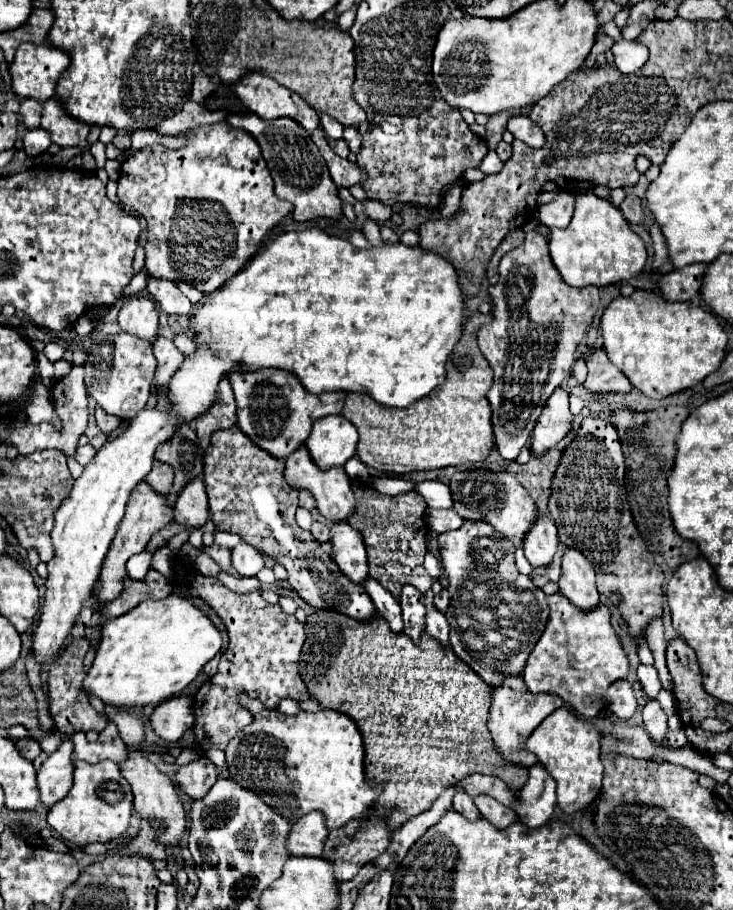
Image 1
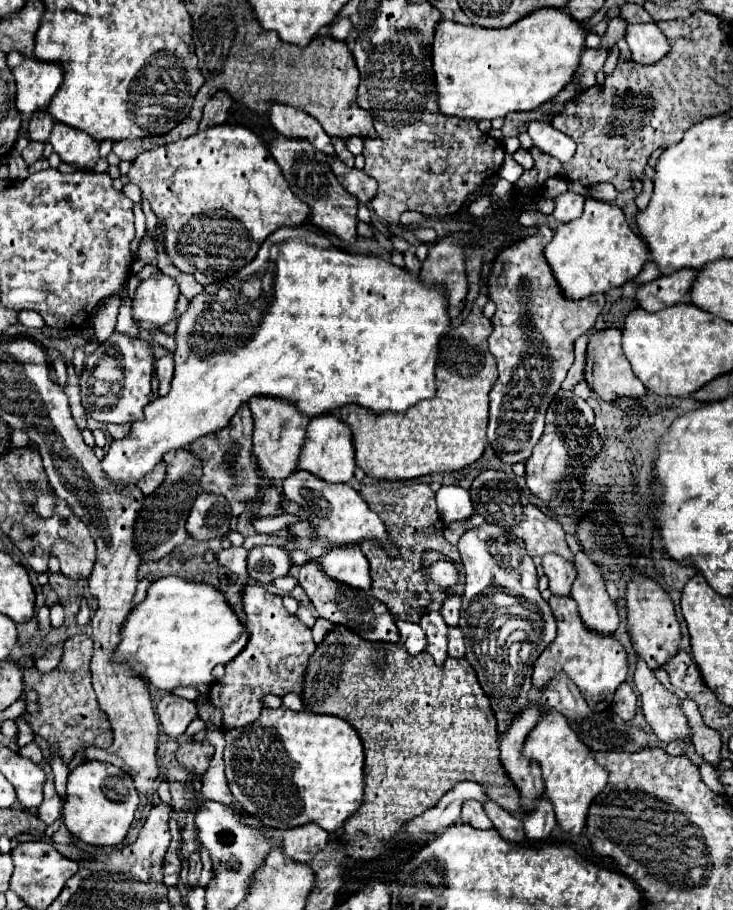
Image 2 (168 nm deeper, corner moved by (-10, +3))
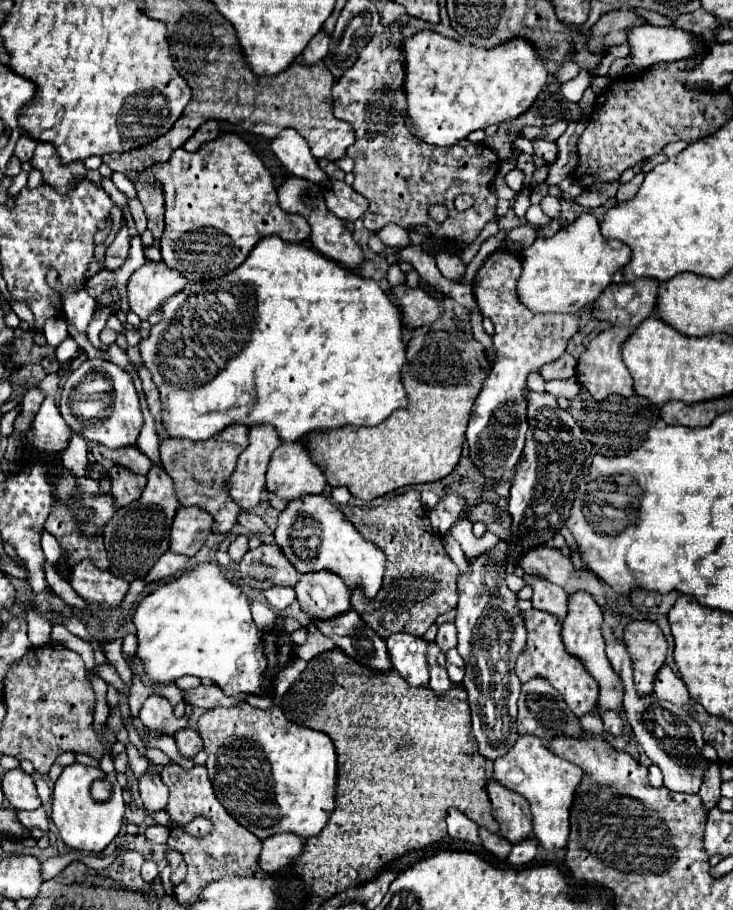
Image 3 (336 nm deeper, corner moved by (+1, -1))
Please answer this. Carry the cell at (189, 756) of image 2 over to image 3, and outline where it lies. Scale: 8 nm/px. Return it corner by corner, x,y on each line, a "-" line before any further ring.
193,728
177,730
177,732
173,734
173,738
175,738
175,742
177,742
179,752
181,752
183,756
187,756
187,758
193,758
199,750
203,750
203,740
201,740
199,732
193,730

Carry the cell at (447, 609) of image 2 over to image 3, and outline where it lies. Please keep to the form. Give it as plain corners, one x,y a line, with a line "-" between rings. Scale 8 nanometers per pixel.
441,624
435,642
441,648
441,652
447,652
447,650
455,648
457,646
457,632
455,632
453,624

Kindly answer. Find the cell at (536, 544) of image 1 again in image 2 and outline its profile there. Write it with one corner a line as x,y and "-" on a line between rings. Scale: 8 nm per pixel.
546,554
546,556
542,556
542,566
544,566
544,572
550,580
552,594
568,596
572,582
576,578
572,562
562,558
560,554

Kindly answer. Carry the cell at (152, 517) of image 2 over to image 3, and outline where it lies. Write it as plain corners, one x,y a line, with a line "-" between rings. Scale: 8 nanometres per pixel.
153,466
147,474
147,486
139,498
139,506
129,504
125,508
117,508
113,520
105,526
103,540
111,562
109,572
127,582
145,578
159,556
169,550
169,528
177,508
179,504
173,492
173,480
169,480
169,474
165,474
161,466

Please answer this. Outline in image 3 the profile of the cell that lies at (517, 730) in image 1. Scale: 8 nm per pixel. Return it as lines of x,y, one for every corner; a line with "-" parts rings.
489,780
487,790
489,790
489,800
493,804
491,814
501,826
499,834
511,844
533,838
533,824
529,820
529,804
525,804
525,798
515,792
509,792
507,788
493,784
493,780

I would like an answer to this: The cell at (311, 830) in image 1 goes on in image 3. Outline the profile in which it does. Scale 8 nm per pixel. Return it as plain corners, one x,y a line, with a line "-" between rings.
277,834
269,836
263,840
261,854
257,858
257,864
263,872
273,874
283,866
289,866
297,854
301,854
305,840
299,836
289,836
289,834

